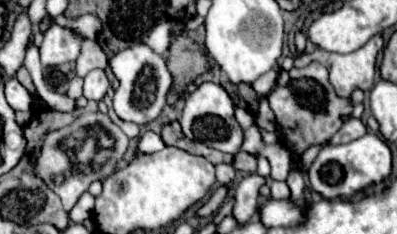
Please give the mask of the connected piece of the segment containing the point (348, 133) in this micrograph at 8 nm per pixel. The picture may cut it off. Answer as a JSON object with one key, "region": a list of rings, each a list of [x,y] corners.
{"region":[[[348,119],[348,121],[342,125],[342,129],[332,137],[332,141],[330,141],[328,145],[350,143],[350,141],[354,141],[354,139],[366,135],[366,133],[368,133],[368,129],[366,129],[366,125],[364,125],[360,119]]]}

